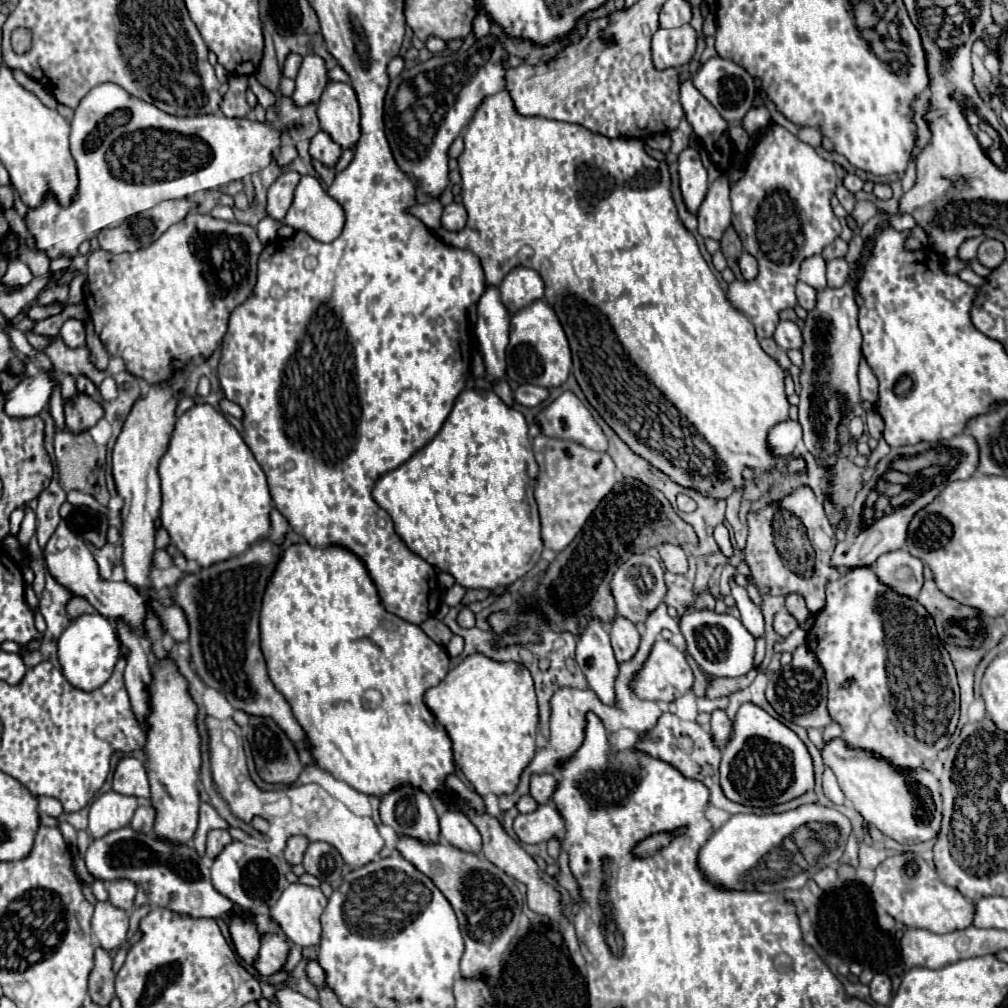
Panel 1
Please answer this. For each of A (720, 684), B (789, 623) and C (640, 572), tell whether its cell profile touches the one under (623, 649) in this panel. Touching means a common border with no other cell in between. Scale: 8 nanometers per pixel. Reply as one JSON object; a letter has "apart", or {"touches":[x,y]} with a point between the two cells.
{"A":"apart","B":"apart","C":{"touches":[626,619]}}

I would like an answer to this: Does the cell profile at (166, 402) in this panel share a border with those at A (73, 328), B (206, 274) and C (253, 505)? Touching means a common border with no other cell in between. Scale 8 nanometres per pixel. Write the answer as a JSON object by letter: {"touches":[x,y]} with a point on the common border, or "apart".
{"A":"apart","B":{"touches":[161,383]},"C":{"touches":[157,468]}}

